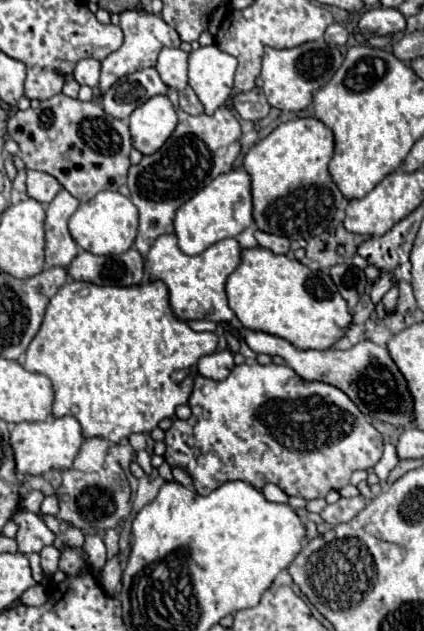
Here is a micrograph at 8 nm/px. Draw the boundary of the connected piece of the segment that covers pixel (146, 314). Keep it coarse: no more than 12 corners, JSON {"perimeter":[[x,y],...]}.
{"perimeter":[[67,282],[25,370],[113,444],[187,404],[217,348],[163,282]]}

